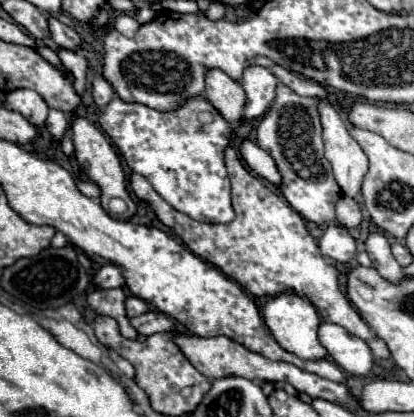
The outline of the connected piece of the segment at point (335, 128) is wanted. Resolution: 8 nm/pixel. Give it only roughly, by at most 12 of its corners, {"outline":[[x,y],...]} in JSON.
{"outline":[[319,102],[325,158],[343,194],[357,198],[367,156],[343,116]]}

